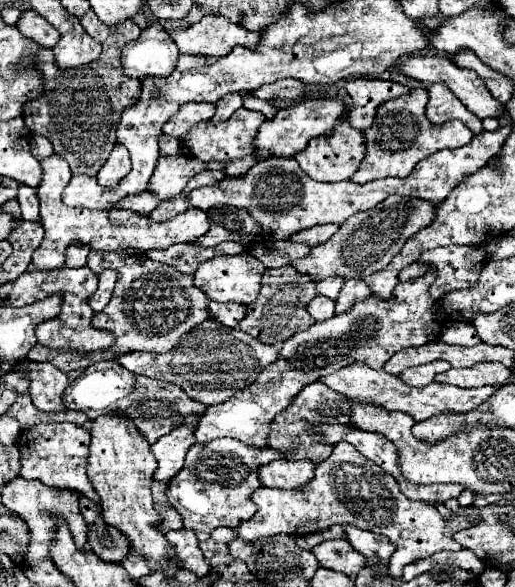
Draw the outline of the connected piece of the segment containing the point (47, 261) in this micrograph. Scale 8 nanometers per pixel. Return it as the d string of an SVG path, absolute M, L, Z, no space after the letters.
M57 153L41 159L39 163L43 169L43 177L41 177L41 183L35 191L39 197L39 205L41 205L41 223L45 229L45 237L33 253L33 265L37 269L49 271L49 269L63 267L65 257L67 257L67 247L73 243L87 245L91 251L119 251L119 249L149 251L149 249L165 249L165 247L171 247L175 243L191 243L209 229L207 215L195 207L187 209L185 213L181 213L173 219L161 221L161 223L149 221L149 217L143 217L143 215L129 211L129 209L89 211L89 209L67 207L61 201L61 193L71 179L69 165Z

